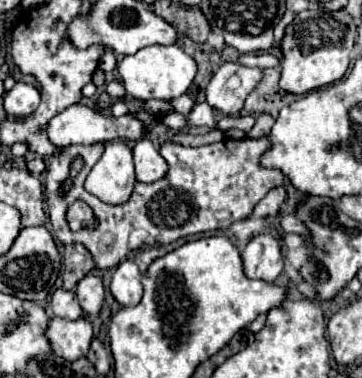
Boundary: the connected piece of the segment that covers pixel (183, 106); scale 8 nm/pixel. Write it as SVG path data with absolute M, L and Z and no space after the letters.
M178 97L178 101L170 101L170 105L178 111L178 113L182 113L182 115L188 115L192 109L194 109L194 105L196 105L196 101L192 99L192 97Z

